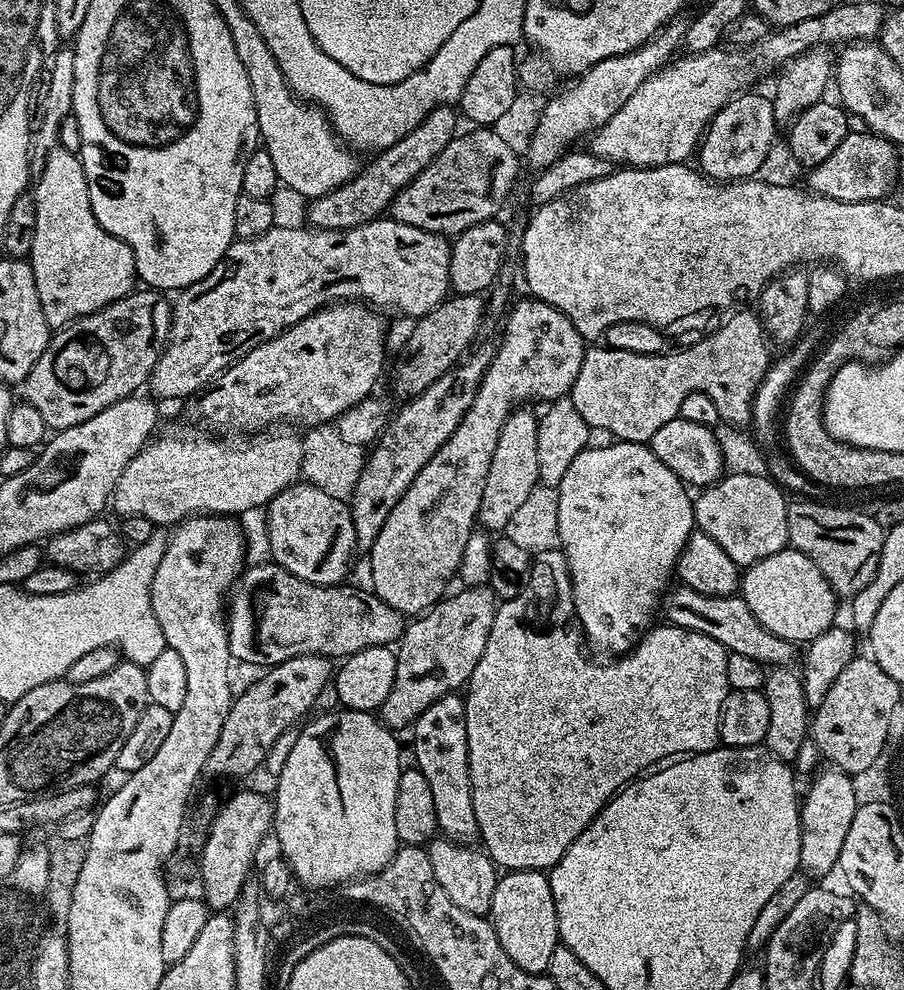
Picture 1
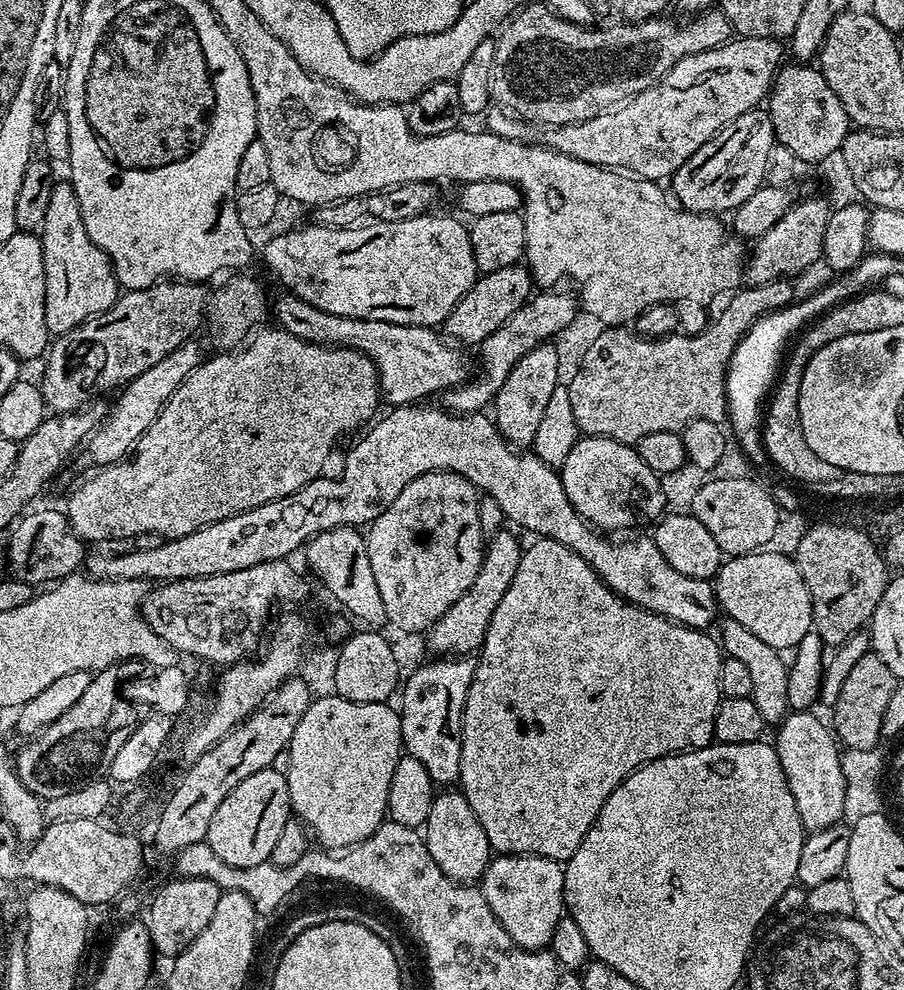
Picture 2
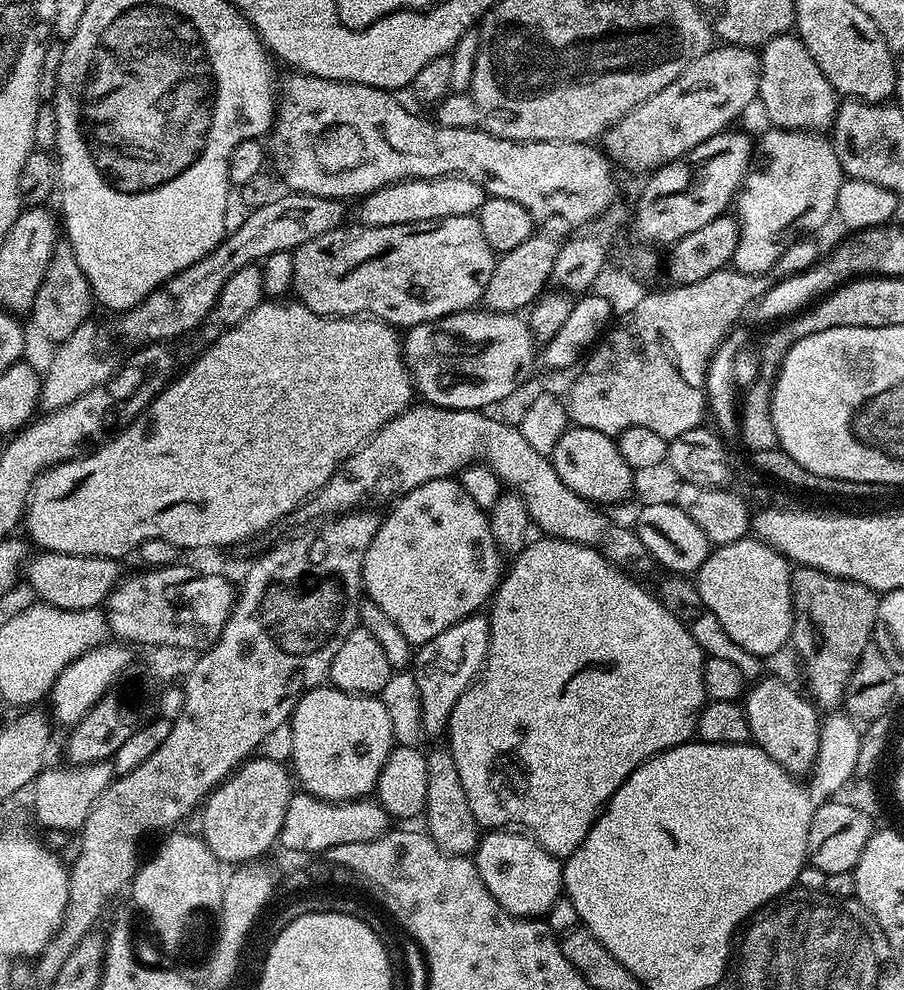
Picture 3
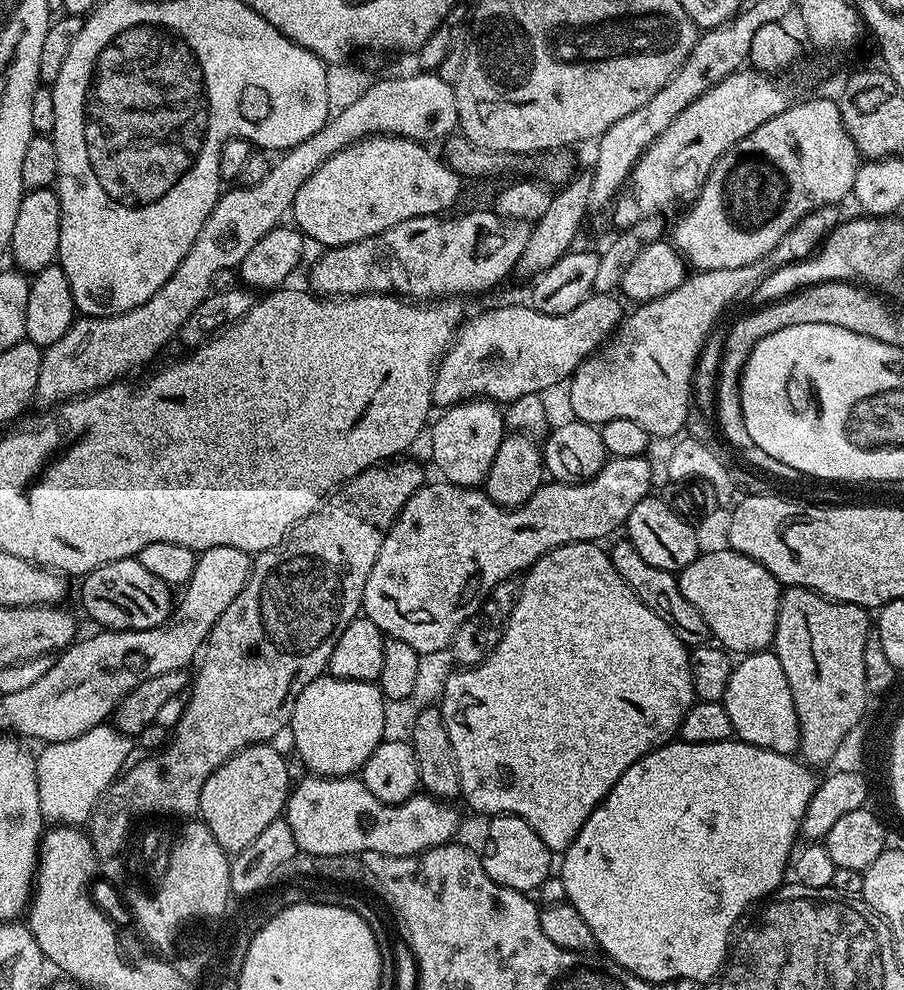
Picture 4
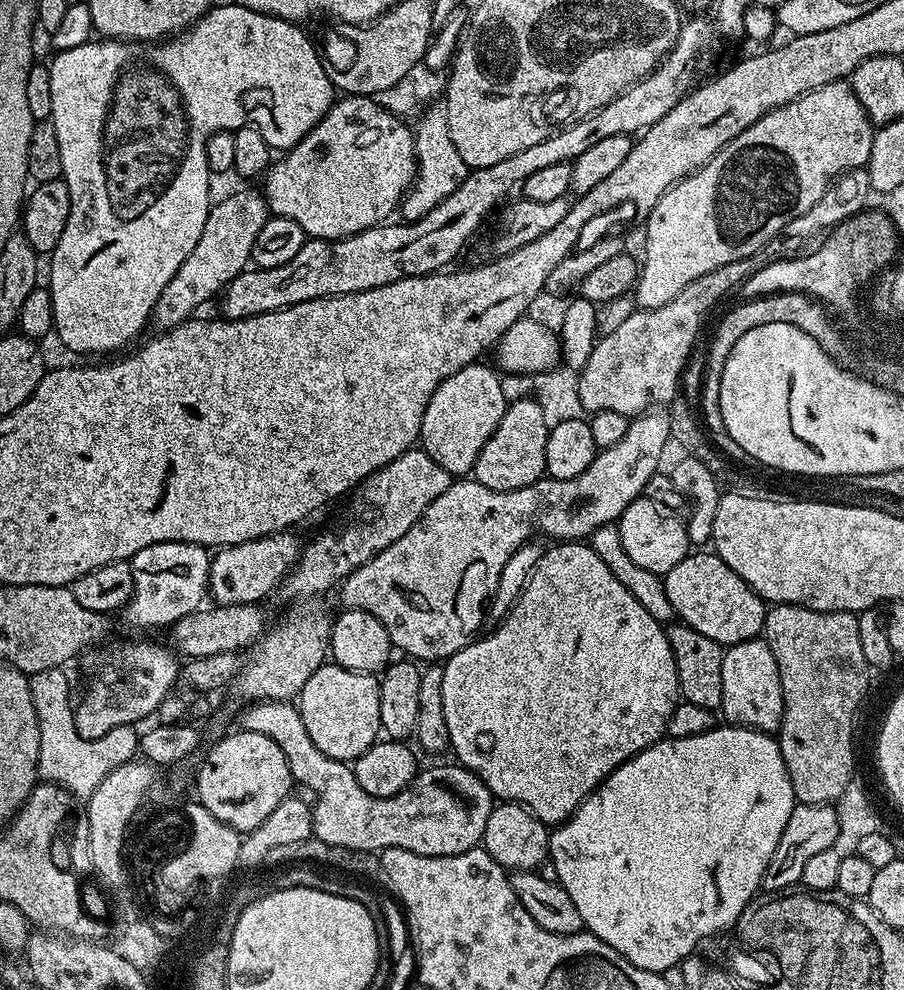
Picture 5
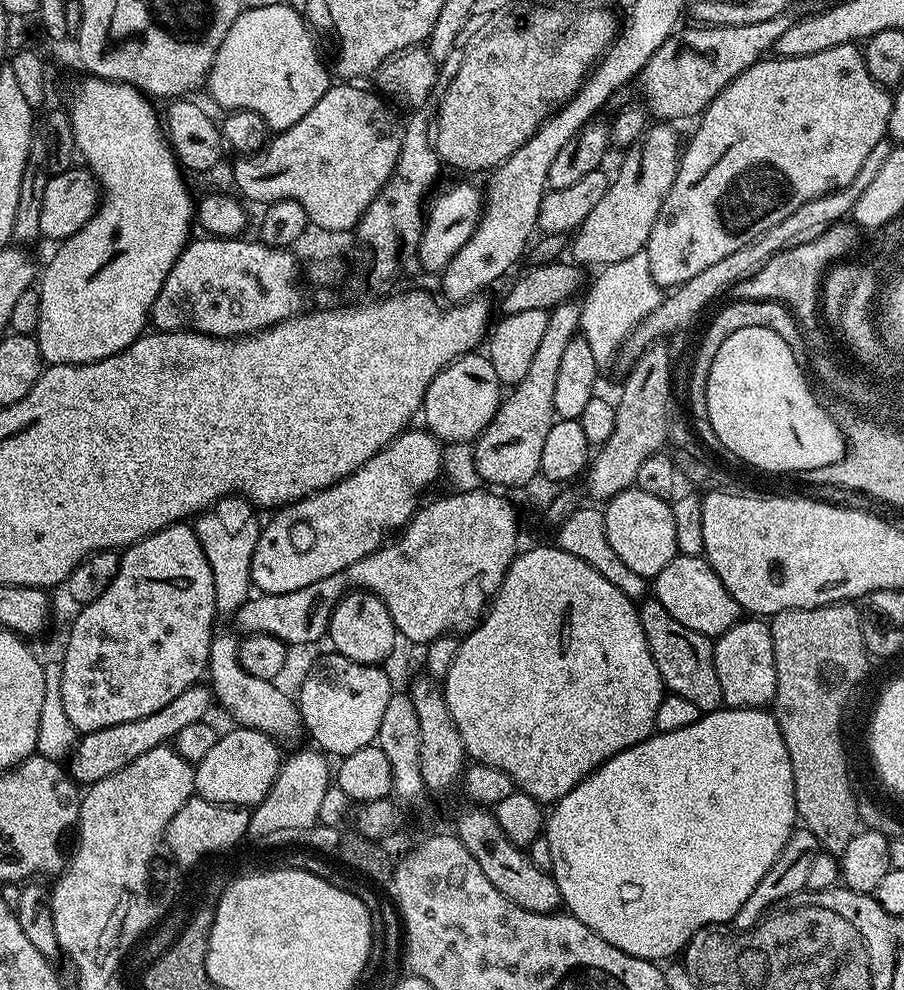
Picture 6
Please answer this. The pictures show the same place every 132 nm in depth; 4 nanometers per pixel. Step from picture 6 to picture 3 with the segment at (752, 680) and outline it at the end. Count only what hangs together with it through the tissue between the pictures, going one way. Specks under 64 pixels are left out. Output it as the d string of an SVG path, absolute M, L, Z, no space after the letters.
M767 676L755 681L742 700L751 743L793 776L807 777L816 764L820 745L821 713L803 691L795 692L786 681L779 680L776 676Z

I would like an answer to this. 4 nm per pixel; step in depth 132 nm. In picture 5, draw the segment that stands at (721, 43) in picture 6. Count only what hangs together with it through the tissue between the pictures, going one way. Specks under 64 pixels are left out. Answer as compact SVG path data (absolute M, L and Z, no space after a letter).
M688 19L681 25L674 47L646 79L631 85L594 114L564 129L529 149L519 151L492 166L469 171L450 197L421 219L409 222L385 222L370 230L340 240L307 239L289 263L270 268L247 268L227 285L221 295L221 315L227 320L289 308L298 302L320 297L345 296L366 289L376 289L402 277L428 275L445 269L475 234L486 216L526 178L543 167L571 163L579 154L601 139L614 134L635 135L665 117L695 83L697 60L705 60L716 39L711 23Z

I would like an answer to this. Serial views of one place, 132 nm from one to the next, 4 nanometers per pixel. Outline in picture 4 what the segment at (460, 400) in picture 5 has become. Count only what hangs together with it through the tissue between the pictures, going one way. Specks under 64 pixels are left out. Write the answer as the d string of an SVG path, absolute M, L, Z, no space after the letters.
M487 398L466 400L463 404L453 404L443 409L435 417L432 428L432 460L449 484L463 488L480 488L494 466L494 454L502 446L506 435L504 413Z

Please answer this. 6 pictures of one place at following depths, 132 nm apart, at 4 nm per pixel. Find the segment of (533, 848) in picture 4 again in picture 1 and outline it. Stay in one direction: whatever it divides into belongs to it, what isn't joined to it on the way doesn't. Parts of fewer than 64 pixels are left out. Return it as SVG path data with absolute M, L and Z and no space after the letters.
M505 871L494 886L490 919L498 934L498 942L502 942L502 950L506 950L514 966L527 972L547 973L550 957L554 955L554 950L560 943L560 935L554 910L554 894L543 871Z

